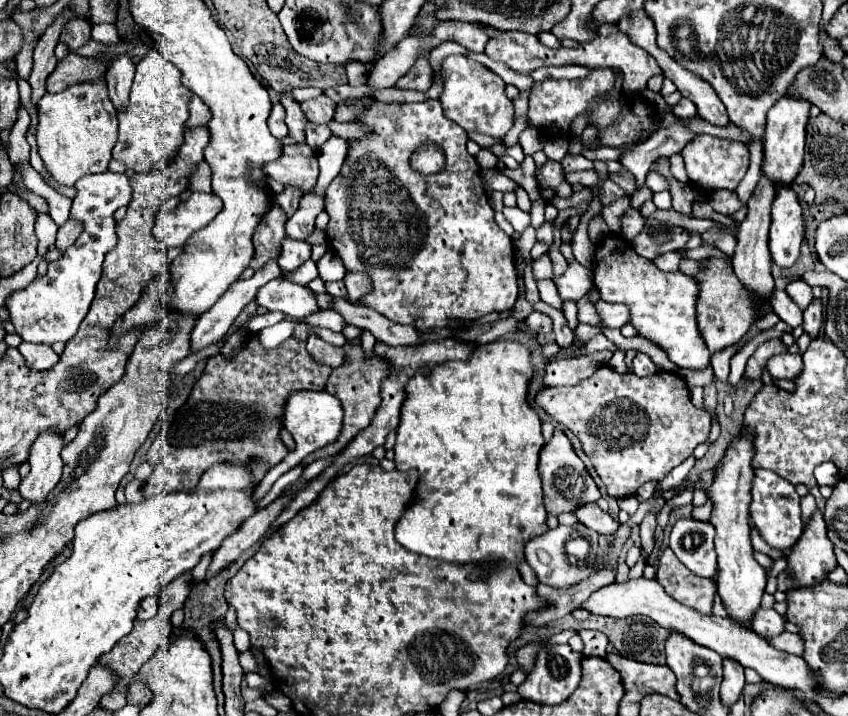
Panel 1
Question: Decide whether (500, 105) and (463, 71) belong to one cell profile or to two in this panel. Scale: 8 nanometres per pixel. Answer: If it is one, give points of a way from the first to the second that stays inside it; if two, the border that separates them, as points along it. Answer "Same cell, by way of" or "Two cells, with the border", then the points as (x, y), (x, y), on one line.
Same cell, by way of (501, 103), (486, 95)

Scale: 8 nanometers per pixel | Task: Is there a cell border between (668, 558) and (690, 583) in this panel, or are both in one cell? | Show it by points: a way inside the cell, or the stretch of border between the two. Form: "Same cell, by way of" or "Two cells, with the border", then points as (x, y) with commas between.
Same cell, by way of (679, 572)

